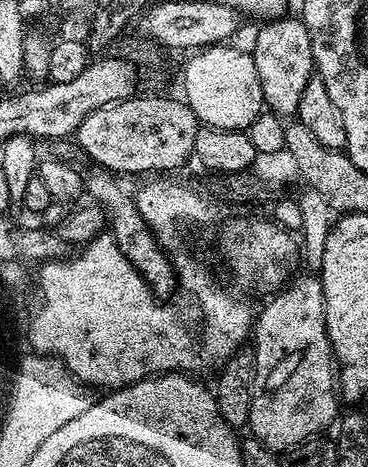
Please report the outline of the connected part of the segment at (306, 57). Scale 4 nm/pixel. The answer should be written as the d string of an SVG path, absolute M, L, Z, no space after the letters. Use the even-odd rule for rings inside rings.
M285 16L279 20L267 21L254 40L250 53L256 74L260 79L263 103L269 111L283 118L293 117L297 111L304 87L314 74L311 39L306 24L297 17Z

